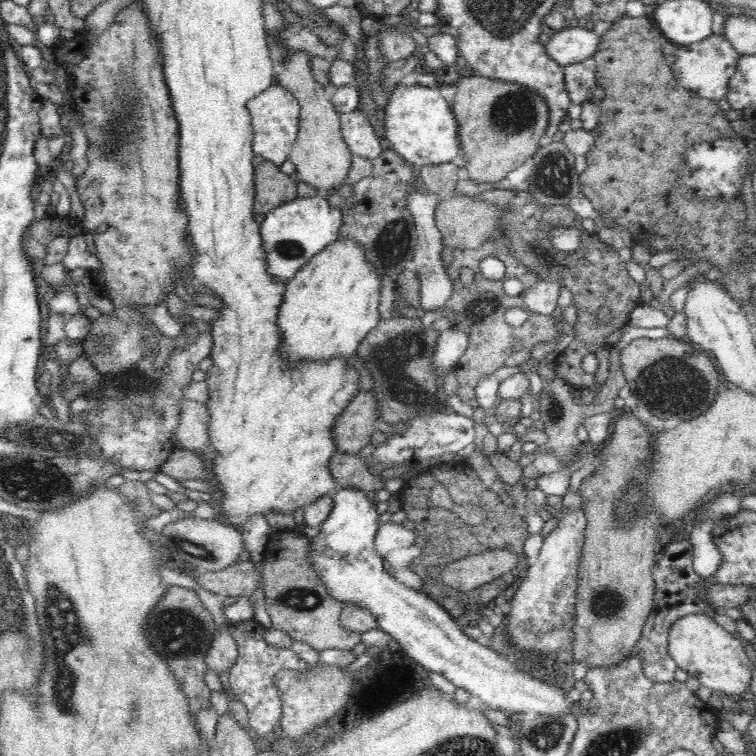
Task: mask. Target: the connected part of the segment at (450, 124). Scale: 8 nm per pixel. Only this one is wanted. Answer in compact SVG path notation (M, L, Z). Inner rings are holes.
M400 82L393 87L383 111L381 136L392 144L393 150L404 158L407 164L420 168L428 164L452 163L454 158L461 154L456 117L451 103L440 95L437 86Z

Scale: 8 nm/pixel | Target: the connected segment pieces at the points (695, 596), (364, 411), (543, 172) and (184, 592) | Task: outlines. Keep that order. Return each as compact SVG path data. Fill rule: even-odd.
M686 535L686 539L673 540L664 548L653 569L653 579L655 580L653 605L646 619L642 636L632 650L632 655L638 655L644 661L642 664L644 675L653 682L675 681L675 672L679 667L668 653L668 637L672 623L689 614L706 613L711 616L718 611L703 596L704 589L708 588L712 582L708 577L696 574L692 559L693 546Z
M358 391L333 422L331 437L336 440L336 453L358 454L369 444L374 430L378 430L374 427L374 422L378 419L381 420L381 416L379 416L379 406L377 406L374 393L371 391Z
M557 138L552 143L539 147L533 156L534 170L524 186L526 192L546 207L569 205L574 196L581 194L580 176L574 164L575 156L576 154L570 152L568 147Z
M168 585L164 596L147 616L148 632L146 638L156 648L158 656L168 664L176 681L184 682L184 693L190 713L196 716L205 708L212 709L212 692L207 688L206 658L216 638L216 623L208 609L200 601L196 591L177 585Z

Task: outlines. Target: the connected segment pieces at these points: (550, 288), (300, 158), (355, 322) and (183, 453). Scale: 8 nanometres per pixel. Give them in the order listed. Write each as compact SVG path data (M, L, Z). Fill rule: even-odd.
M560 281L538 282L523 292L525 310L534 317L550 316L558 305L556 300L560 296Z
M306 51L292 52L277 66L274 82L289 90L300 105L299 131L289 154L290 160L296 165L294 178L327 196L334 192L334 188L347 183L354 156L341 135L341 118L331 101L331 92L312 73L311 57Z
M338 240L331 246L328 246L323 252L320 252L316 256L312 256L298 272L291 278L286 285L282 304L280 304L280 314L278 315L277 325L279 326L281 334L280 352L285 362L289 364L296 364L296 362L308 362L308 360L342 360L342 358L348 359L354 355L359 347L362 339L380 322L382 316L379 314L378 306L380 303L380 274L376 274L374 268L370 262L368 262L367 256L364 253L364 245L360 245L352 240L344 241Z
M176 449L159 470L177 481L202 480L210 477L208 467L194 452L187 449Z

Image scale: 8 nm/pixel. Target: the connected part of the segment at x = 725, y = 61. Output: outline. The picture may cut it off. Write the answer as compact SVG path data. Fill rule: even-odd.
M723 33L710 34L704 40L691 45L680 45L674 52L675 61L671 65L674 78L681 89L692 90L702 98L720 100L726 98L728 82L736 72L741 54L733 49Z

